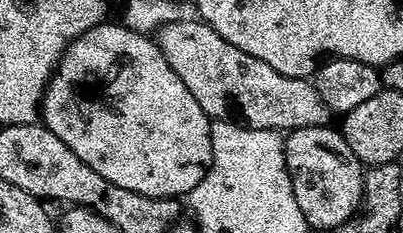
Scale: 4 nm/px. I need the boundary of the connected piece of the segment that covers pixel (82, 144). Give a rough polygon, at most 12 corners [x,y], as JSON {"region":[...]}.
{"region":[[125,23],[59,58],[41,124],[116,187],[178,199],[211,118]]}

